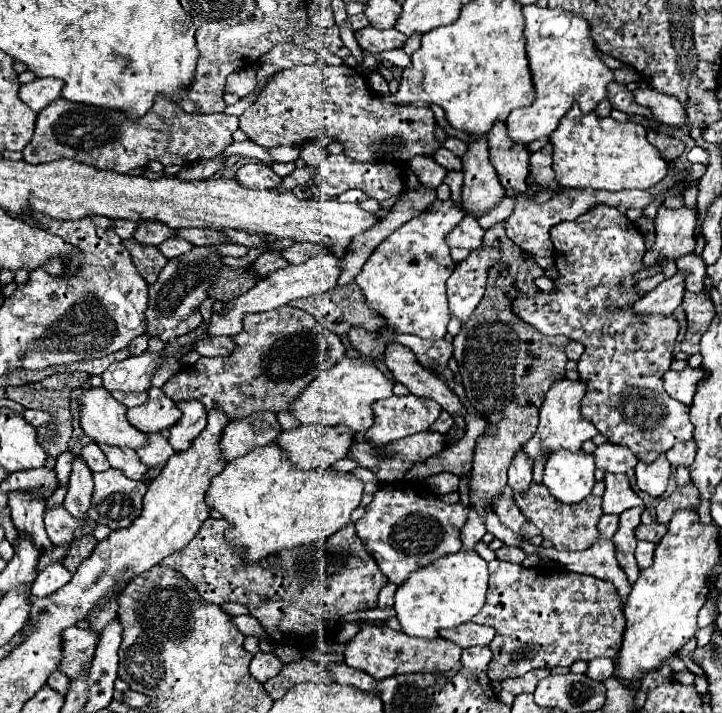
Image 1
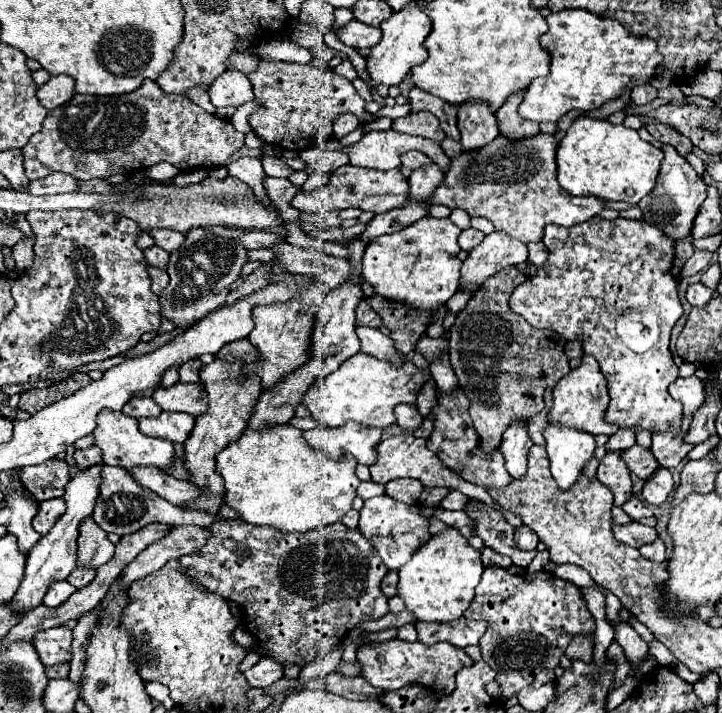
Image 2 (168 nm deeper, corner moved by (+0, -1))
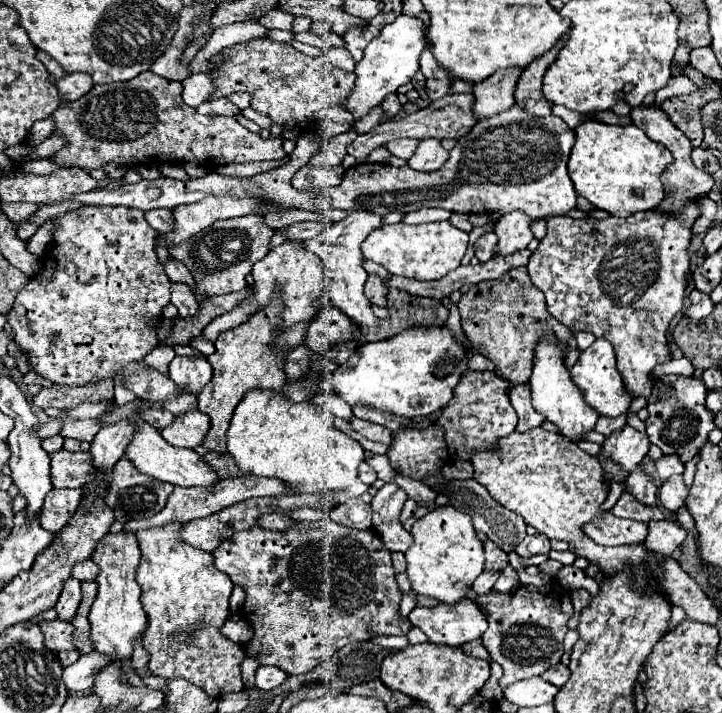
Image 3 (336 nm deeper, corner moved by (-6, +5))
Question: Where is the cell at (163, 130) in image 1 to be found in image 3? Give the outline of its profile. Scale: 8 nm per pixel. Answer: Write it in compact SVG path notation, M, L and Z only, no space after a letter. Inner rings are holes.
M146 70L142 72L142 76L136 76L134 80L128 80L128 82L122 82L122 84L96 84L86 96L82 96L80 100L76 102L68 102L64 108L58 108L52 118L56 122L56 134L64 136L68 140L68 144L56 152L56 156L52 158L54 162L62 164L62 166L78 166L78 168L88 168L88 170L94 170L94 168L102 168L102 164L106 162L116 162L116 164L126 164L126 166L162 166L166 162L172 162L172 164L182 164L182 162L194 162L194 164L200 164L200 166L206 166L206 168L214 168L214 166L224 166L224 164L230 164L230 162L256 162L256 160L282 160L284 156L288 156L282 148L282 142L284 138L282 136L270 136L266 140L262 140L260 134L256 132L250 132L248 128L240 126L236 118L232 116L200 116L194 108L186 106L182 102L182 84L180 82L172 82L172 80L166 80L166 78L160 78L160 76L154 76L154 72Z

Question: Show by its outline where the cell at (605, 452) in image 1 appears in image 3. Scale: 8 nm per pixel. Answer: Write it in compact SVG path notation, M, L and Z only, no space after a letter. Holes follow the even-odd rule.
M670 454L670 456L662 456L658 462L656 462L656 472L662 480L668 480L672 474L682 474L684 472L684 464L680 462L678 456Z

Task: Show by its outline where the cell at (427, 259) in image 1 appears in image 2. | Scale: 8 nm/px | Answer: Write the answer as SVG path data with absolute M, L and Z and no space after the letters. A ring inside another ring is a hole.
M420 218L420 222L414 222L396 234L372 240L364 252L362 276L374 288L374 294L402 304L408 310L428 312L434 322L438 318L438 308L458 292L462 266L458 260L458 234L460 230L450 218Z

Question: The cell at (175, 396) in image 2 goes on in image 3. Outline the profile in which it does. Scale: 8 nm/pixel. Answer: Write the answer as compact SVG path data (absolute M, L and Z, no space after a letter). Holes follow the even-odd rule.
M176 356L170 362L168 376L176 382L176 386L198 394L210 382L212 368L206 356Z

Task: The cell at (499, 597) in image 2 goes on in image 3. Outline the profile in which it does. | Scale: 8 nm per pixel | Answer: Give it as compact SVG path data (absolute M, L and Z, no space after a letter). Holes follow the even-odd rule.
M528 584L520 586L512 594L488 592L486 596L476 596L476 602L488 610L490 626L482 634L482 644L490 658L504 670L500 680L502 688L530 676L540 676L550 666L560 662L564 654L562 640L568 632L568 620L574 614L570 594L572 592L560 584L546 584L540 588Z

